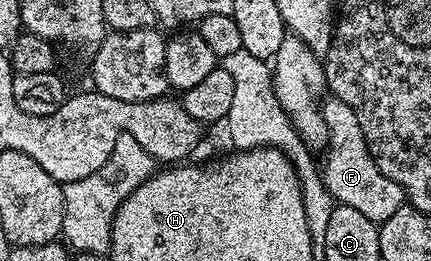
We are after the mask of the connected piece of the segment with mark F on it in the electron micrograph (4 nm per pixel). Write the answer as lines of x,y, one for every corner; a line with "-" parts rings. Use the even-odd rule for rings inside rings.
330,96
321,105
321,114
329,128
329,139
323,153
325,163
323,159
320,173
334,202
355,207
355,211
360,211
362,215
367,215
367,219
378,223
391,219
391,215
395,215
399,207
407,204
405,189
395,183
395,179
387,179
387,175
383,175
379,167
375,167
363,139
363,131
355,119
355,111
351,111
351,107
347,107
347,103
343,103
338,97

